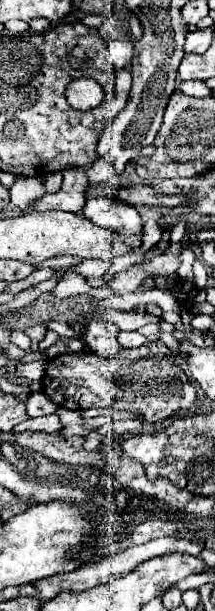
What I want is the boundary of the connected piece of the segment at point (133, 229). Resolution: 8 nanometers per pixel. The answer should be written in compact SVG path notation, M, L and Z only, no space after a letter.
M93 197L87 199L85 207L83 207L83 215L100 227L105 229L113 229L121 235L129 235L129 233L139 233L143 223L141 217L137 213L135 207L131 205L117 205L113 201L109 201L107 197Z

